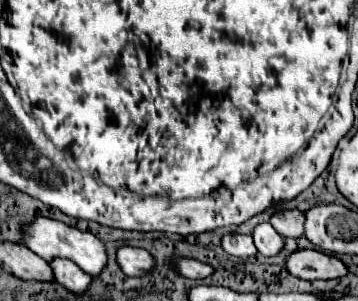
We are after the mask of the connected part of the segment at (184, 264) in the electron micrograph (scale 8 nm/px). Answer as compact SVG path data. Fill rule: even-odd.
M176 259L172 263L180 275L188 277L188 279L204 279L204 277L210 277L214 273L214 269L202 261L194 261L194 259Z

